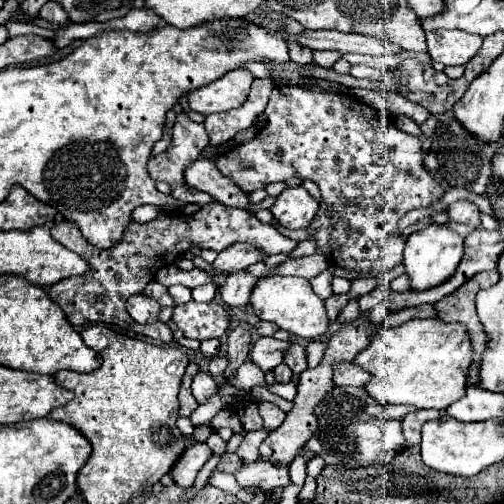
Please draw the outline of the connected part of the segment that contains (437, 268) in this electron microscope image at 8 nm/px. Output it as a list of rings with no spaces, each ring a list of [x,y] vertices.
[[[432,224],[420,232],[414,232],[404,250],[404,268],[406,276],[410,280],[412,292],[424,292],[430,290],[454,276],[460,260],[462,260],[462,236],[448,230],[444,224]]]

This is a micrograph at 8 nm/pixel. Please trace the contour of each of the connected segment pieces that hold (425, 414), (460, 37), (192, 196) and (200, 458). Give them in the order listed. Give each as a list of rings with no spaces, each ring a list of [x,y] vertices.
[[[418,410],[418,412],[410,412],[402,420],[406,444],[420,444],[420,434],[422,434],[424,422],[438,420],[438,418],[442,418],[442,412],[440,410]]]
[[[458,30],[426,32],[426,40],[428,40],[430,58],[444,66],[468,64],[468,60],[474,58],[478,48],[482,46],[482,36],[474,36]]]
[[[180,112],[180,114],[176,116],[176,124],[174,124],[174,130],[172,130],[172,142],[170,142],[168,150],[162,152],[162,154],[158,154],[158,156],[152,156],[152,158],[148,160],[148,172],[150,172],[152,180],[168,182],[172,189],[171,195],[185,203],[196,203],[202,207],[209,204],[210,201],[214,202],[209,194],[204,192],[191,193],[189,188],[184,188],[182,185],[186,164],[190,164],[190,160],[196,160],[206,146],[208,146],[208,134],[206,134],[206,130],[204,130],[204,124],[196,124],[196,122],[192,122],[192,120],[188,118],[186,112]]]
[[[194,442],[182,452],[182,456],[176,460],[174,468],[172,468],[172,478],[178,486],[182,488],[190,488],[194,484],[196,474],[200,472],[200,468],[204,466],[204,462],[212,456],[212,450],[208,448],[206,442]]]

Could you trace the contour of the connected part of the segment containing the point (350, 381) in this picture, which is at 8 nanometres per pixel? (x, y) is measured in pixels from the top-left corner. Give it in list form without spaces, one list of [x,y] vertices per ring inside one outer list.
[[[352,362],[338,364],[338,368],[334,368],[334,384],[336,386],[362,386],[368,380],[370,380],[368,372],[354,366]]]

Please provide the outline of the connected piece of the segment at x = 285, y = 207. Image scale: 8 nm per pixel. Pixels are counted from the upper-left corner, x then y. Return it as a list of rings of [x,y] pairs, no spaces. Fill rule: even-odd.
[[[302,186],[286,188],[270,208],[274,220],[286,228],[306,228],[316,216],[316,210],[318,202]]]

